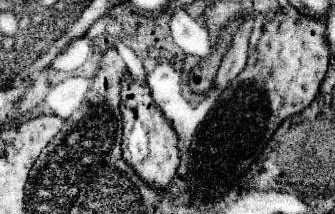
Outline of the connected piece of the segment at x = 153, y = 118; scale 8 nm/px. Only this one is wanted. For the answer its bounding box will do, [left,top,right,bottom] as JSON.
[120,75,180,189]

